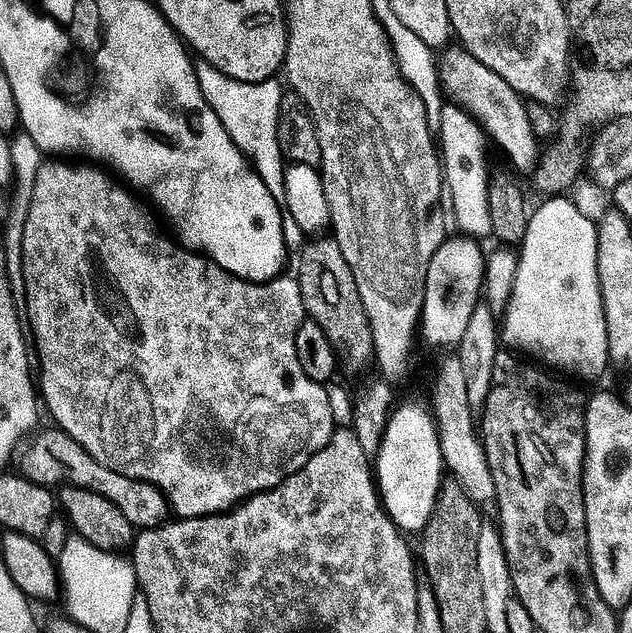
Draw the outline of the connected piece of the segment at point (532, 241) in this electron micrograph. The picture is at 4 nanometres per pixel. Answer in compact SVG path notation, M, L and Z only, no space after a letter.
M549 198L544 201L542 208L529 216L529 232L525 241L520 245L518 262L518 273L515 274L513 293L510 296L509 304L506 306L503 315L503 344L506 349L516 350L518 353L526 352L534 361L556 370L558 373L570 372L581 380L597 380L605 371L610 371L609 363L609 339L607 338L607 318L603 310L603 294L599 290L599 266L597 265L597 230L598 225L589 216L584 216L579 209L573 205L574 201L569 198Z

